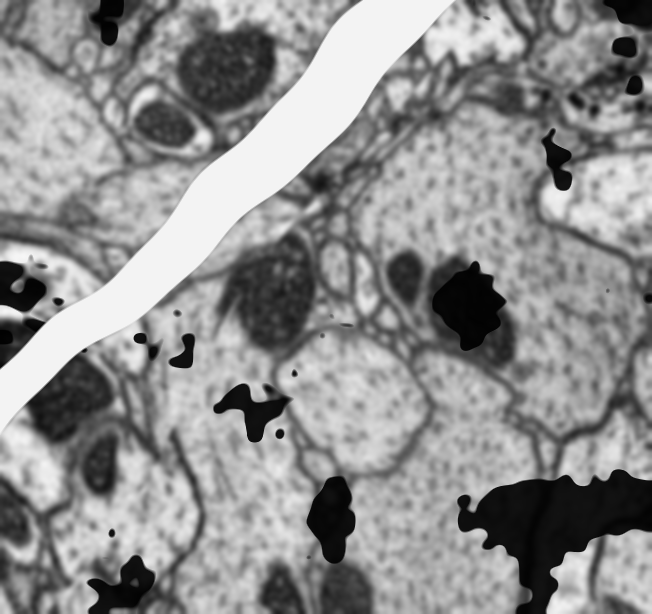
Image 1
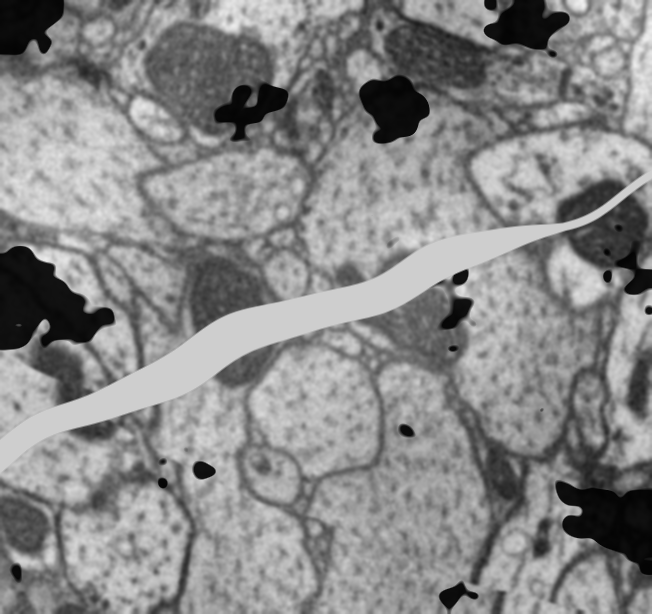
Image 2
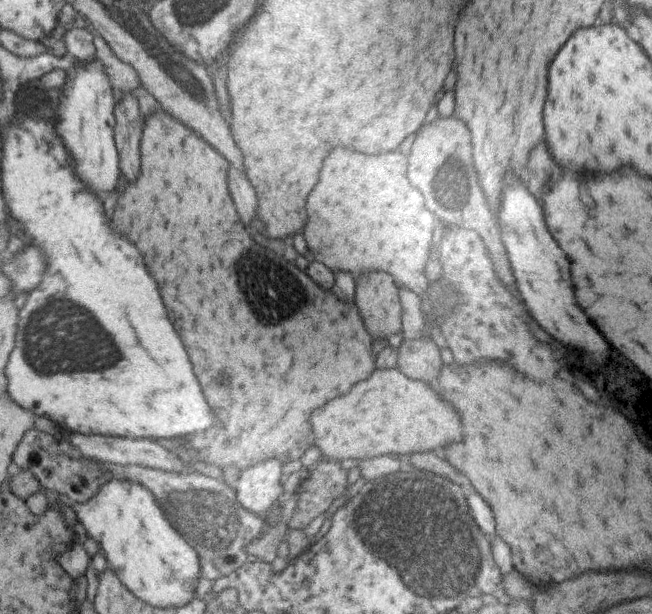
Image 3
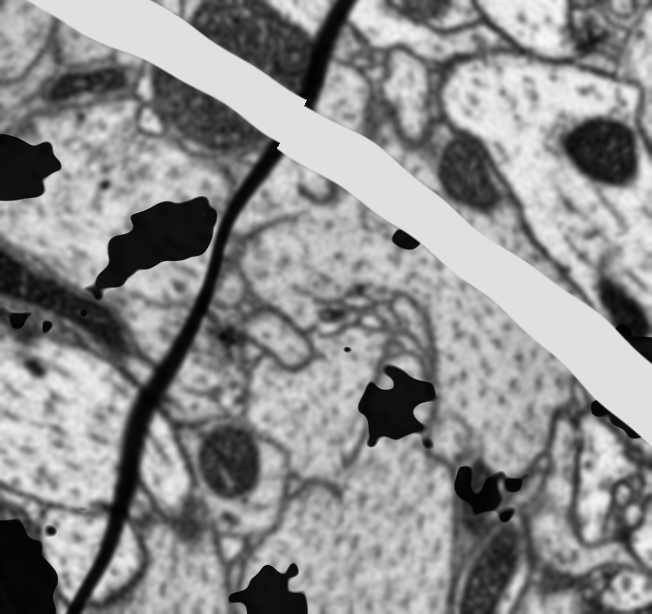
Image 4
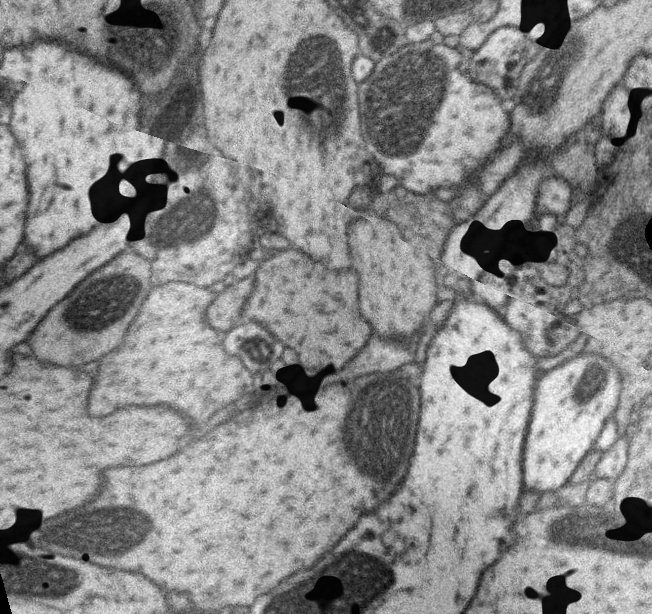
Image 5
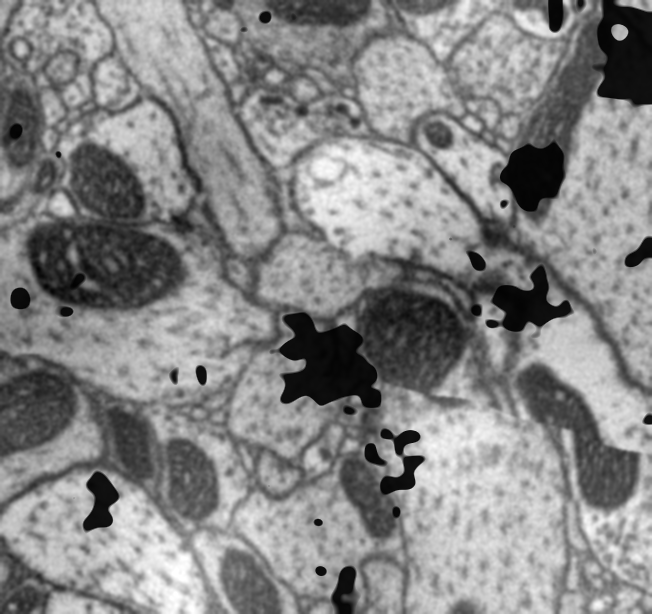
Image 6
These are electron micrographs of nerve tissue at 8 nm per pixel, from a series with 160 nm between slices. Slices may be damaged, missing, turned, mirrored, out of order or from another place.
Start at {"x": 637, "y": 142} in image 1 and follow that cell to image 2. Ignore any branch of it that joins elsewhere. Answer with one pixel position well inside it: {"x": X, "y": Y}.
{"x": 563, "y": 114}

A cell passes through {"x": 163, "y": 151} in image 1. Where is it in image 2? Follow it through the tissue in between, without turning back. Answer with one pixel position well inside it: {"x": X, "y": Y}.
{"x": 150, "y": 117}

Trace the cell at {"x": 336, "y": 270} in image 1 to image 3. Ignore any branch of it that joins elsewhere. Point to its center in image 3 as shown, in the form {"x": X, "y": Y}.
{"x": 376, "y": 296}

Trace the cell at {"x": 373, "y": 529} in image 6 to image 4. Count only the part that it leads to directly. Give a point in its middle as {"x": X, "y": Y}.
{"x": 323, "y": 406}

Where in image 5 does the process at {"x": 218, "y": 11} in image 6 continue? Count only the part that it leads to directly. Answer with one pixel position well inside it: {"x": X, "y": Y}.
{"x": 577, "y": 163}

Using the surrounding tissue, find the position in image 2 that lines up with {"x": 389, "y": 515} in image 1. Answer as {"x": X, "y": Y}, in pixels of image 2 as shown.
{"x": 346, "y": 512}

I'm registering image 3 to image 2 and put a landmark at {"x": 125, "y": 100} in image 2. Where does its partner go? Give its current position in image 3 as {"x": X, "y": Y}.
{"x": 495, "y": 540}

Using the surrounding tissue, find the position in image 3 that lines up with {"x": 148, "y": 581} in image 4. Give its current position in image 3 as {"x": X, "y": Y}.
{"x": 532, "y": 37}

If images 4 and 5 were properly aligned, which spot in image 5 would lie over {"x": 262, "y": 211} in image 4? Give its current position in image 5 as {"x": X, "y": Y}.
{"x": 364, "y": 249}

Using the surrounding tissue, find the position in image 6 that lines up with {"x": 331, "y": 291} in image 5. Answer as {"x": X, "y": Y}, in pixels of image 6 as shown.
{"x": 273, "y": 334}

